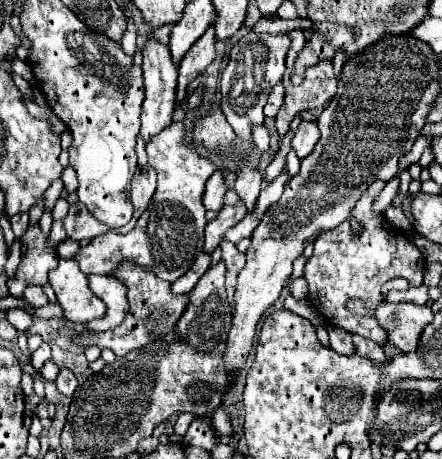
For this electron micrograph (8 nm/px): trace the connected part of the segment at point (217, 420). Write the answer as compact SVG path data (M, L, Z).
M217 409L212 415L212 423L220 434L229 435L233 433L230 417L223 411L223 409Z

